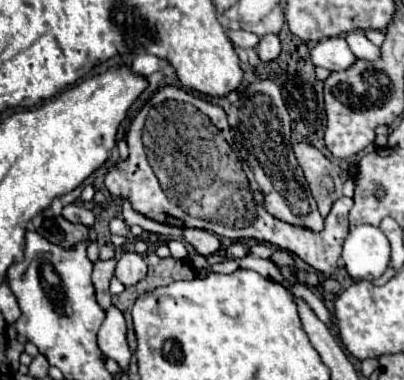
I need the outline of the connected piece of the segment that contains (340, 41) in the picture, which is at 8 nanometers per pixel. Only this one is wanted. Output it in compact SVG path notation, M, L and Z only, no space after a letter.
M343 36L337 38L323 38L317 46L311 48L311 58L315 66L323 66L331 72L347 70L357 62L351 48L347 46Z

